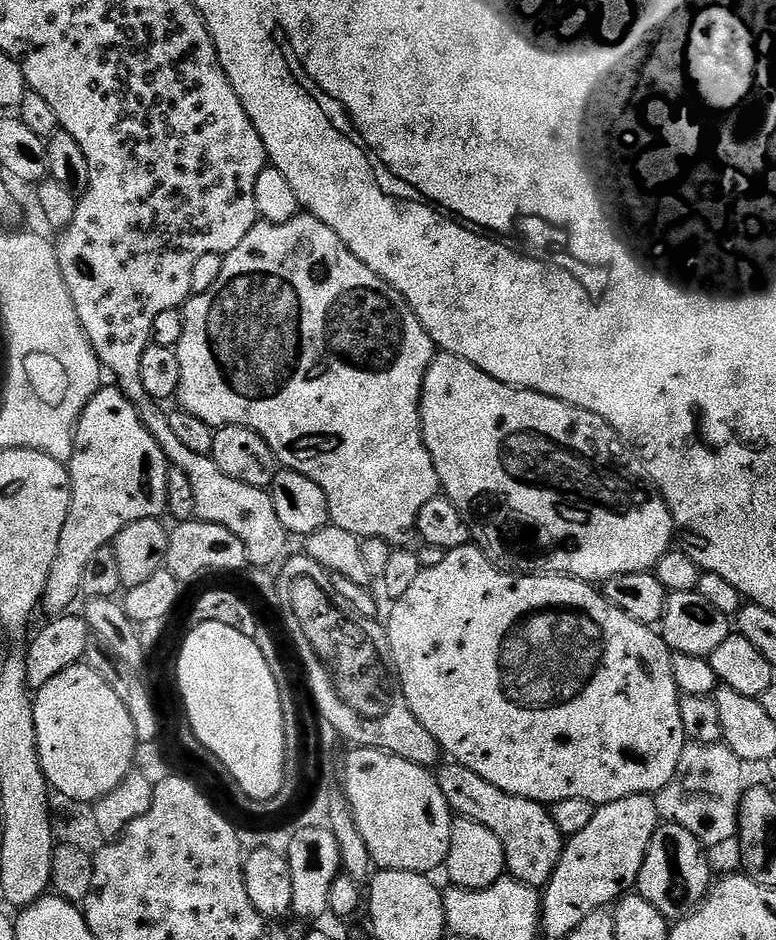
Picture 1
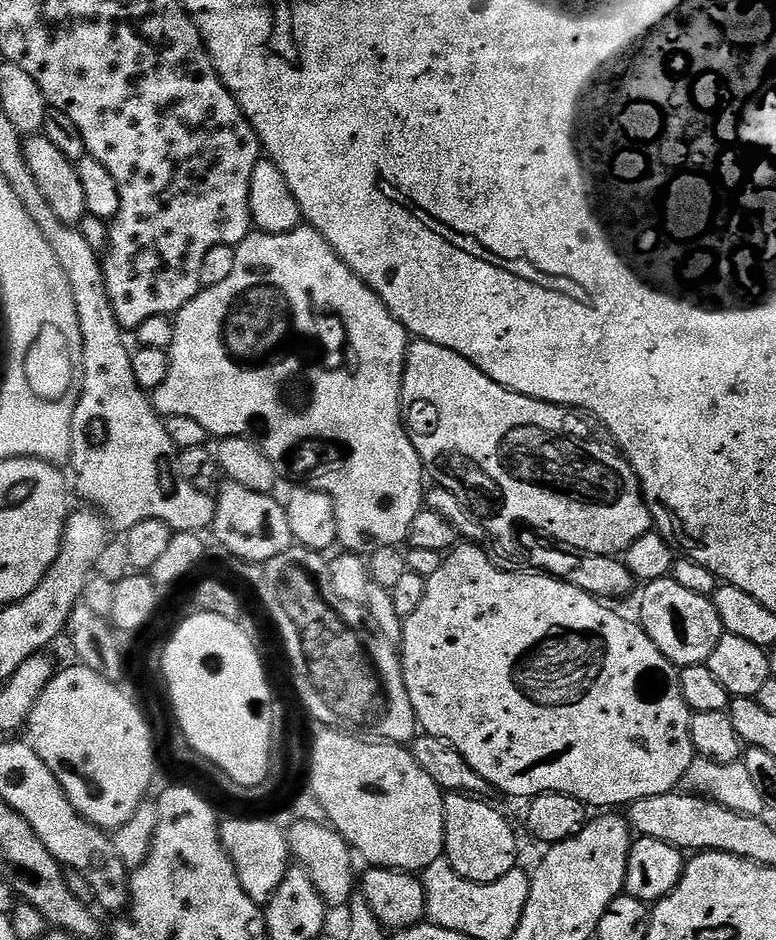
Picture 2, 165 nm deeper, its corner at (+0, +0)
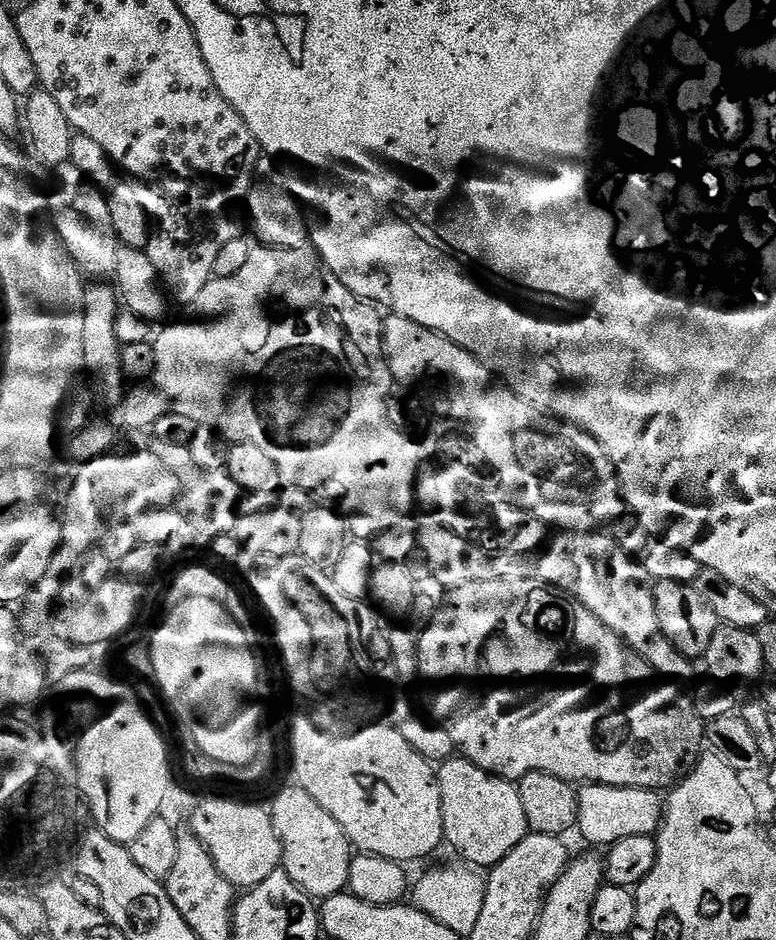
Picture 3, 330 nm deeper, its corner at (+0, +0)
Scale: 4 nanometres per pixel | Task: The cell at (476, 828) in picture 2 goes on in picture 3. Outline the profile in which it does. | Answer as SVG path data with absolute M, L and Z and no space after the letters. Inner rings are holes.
M453 758L439 765L438 779L442 798L444 844L452 847L464 859L461 861L465 865L476 870L491 870L518 846L518 842L522 842L530 834L526 814L522 810L520 789L513 781L492 776L463 758Z

